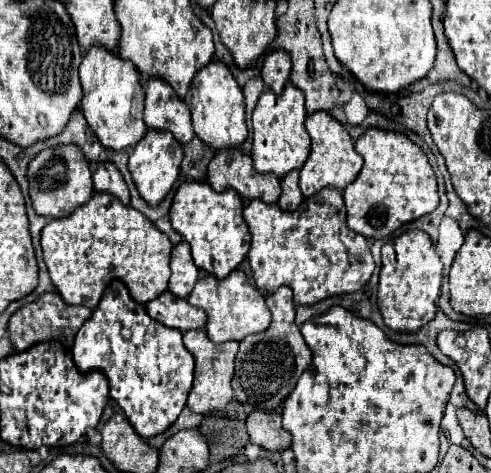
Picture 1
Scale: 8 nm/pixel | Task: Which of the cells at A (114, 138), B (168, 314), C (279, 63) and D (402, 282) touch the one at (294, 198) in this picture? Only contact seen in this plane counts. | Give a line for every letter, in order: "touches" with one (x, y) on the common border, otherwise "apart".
A: apart
B: apart
C: apart
D: apart

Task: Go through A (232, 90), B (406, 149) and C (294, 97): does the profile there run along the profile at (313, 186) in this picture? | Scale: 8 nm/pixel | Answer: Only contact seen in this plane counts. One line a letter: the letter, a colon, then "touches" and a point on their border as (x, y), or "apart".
A: apart
B: touches (361, 166)
C: touches (310, 142)

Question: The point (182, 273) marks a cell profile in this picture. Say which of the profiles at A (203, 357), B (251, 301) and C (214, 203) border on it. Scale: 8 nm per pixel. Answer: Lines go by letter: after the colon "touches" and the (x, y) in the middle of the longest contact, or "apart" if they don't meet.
A: apart
B: touches (192, 289)
C: touches (191, 253)

